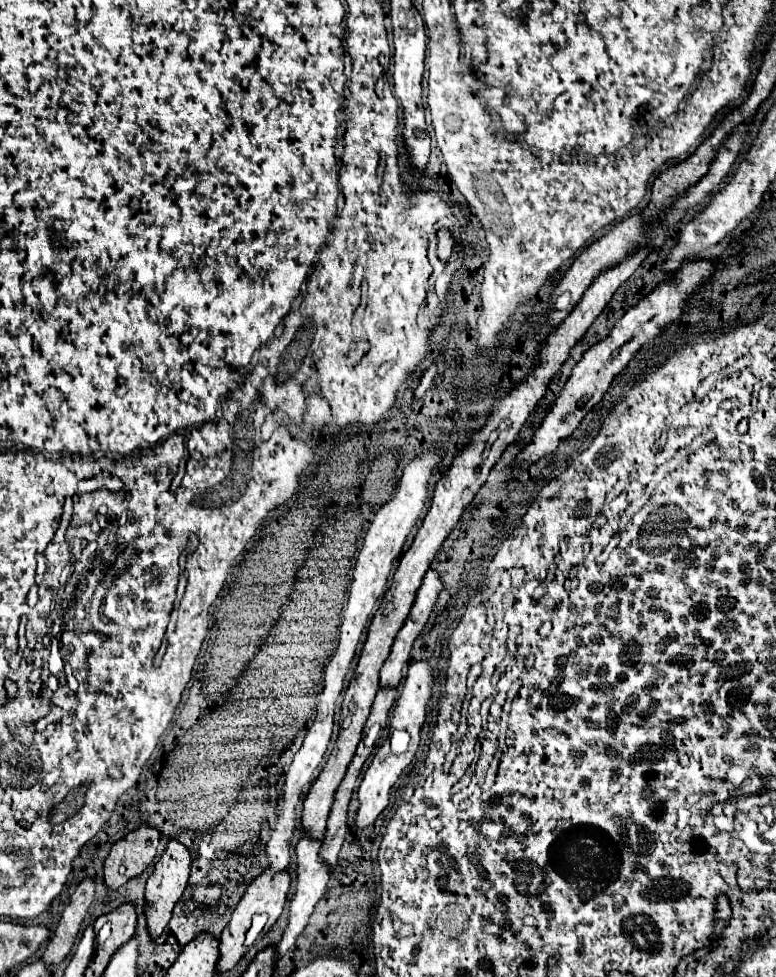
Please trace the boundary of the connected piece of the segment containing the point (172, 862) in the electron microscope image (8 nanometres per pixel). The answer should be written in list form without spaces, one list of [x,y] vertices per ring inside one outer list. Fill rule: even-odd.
[[[167,839],[167,845],[165,845],[165,851],[163,855],[159,857],[159,861],[155,863],[155,869],[147,881],[147,887],[145,887],[145,901],[147,901],[147,925],[149,925],[149,933],[153,937],[159,937],[161,931],[167,927],[169,919],[171,919],[171,911],[175,907],[175,903],[181,899],[187,883],[189,883],[189,875],[191,875],[191,853],[189,849],[177,841],[177,839]]]

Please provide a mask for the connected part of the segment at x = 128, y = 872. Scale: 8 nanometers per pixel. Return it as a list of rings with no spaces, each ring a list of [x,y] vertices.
[[[143,823],[113,843],[109,857],[105,859],[105,885],[109,889],[119,889],[131,877],[141,875],[153,861],[159,839],[161,829]]]

